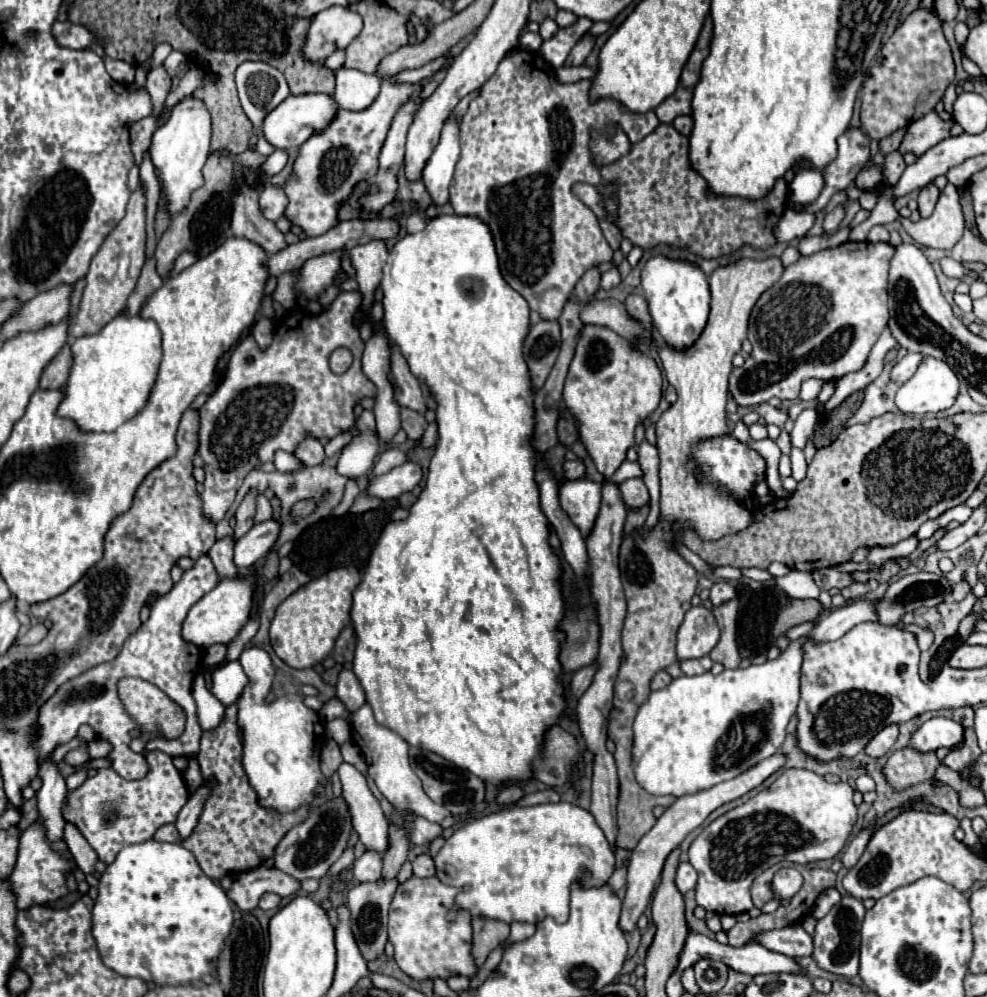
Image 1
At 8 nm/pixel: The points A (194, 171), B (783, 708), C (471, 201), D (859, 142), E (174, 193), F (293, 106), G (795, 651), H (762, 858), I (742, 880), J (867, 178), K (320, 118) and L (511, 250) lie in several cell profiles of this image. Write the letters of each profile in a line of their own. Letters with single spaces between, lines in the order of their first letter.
A E
B G
C L
D
F K
H I
J

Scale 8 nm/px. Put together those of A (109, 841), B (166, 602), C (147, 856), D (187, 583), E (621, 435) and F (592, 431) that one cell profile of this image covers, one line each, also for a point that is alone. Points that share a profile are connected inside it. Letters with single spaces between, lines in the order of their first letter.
A
B D
C
E F

